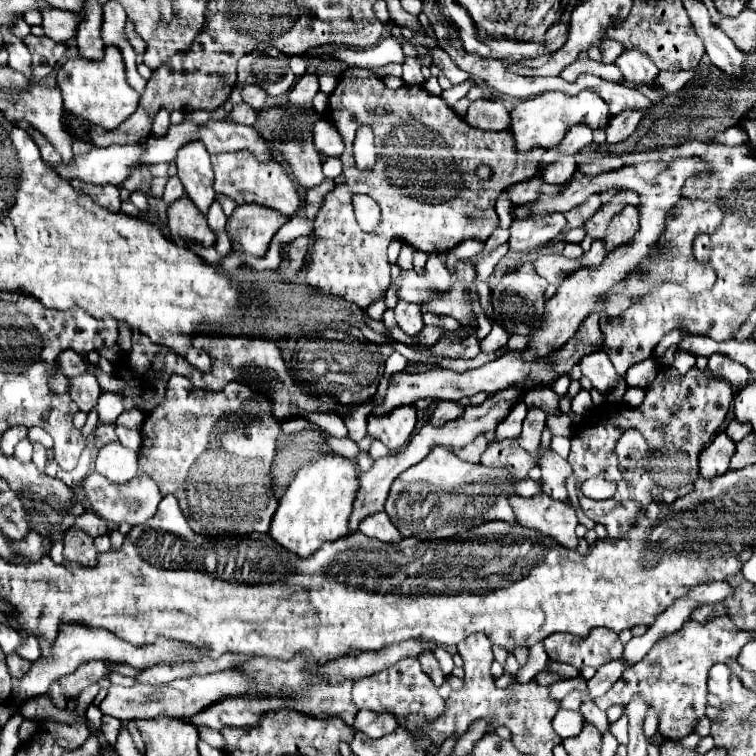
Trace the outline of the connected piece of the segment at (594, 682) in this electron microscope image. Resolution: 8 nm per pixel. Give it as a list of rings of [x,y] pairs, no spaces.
[[[610,661],[610,663],[602,665],[598,669],[598,673],[588,681],[588,693],[592,695],[592,699],[604,695],[618,681],[618,677],[622,675],[622,671],[626,667],[628,667],[626,661]]]

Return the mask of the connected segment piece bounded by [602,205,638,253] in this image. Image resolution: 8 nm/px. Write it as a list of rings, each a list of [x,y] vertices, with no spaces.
[[[628,205],[610,221],[606,229],[606,237],[602,239],[606,245],[606,253],[612,253],[618,245],[626,245],[626,241],[632,241],[632,225],[638,225],[638,209]]]

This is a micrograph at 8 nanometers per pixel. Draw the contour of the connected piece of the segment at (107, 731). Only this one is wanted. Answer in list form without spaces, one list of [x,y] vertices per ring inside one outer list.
[[[104,715],[104,717],[102,717],[102,735],[104,735],[104,739],[106,739],[110,745],[114,745],[120,727],[122,727],[122,721],[118,721],[118,719],[110,717],[110,715]]]

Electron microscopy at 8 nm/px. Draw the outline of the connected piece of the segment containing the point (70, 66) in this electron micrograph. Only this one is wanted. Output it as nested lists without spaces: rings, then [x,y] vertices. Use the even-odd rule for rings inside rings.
[[[116,45],[106,47],[102,61],[86,61],[82,57],[68,61],[66,65],[60,67],[56,79],[58,79],[58,87],[62,89],[64,109],[106,131],[116,129],[138,109],[140,95],[126,81],[124,59]]]

